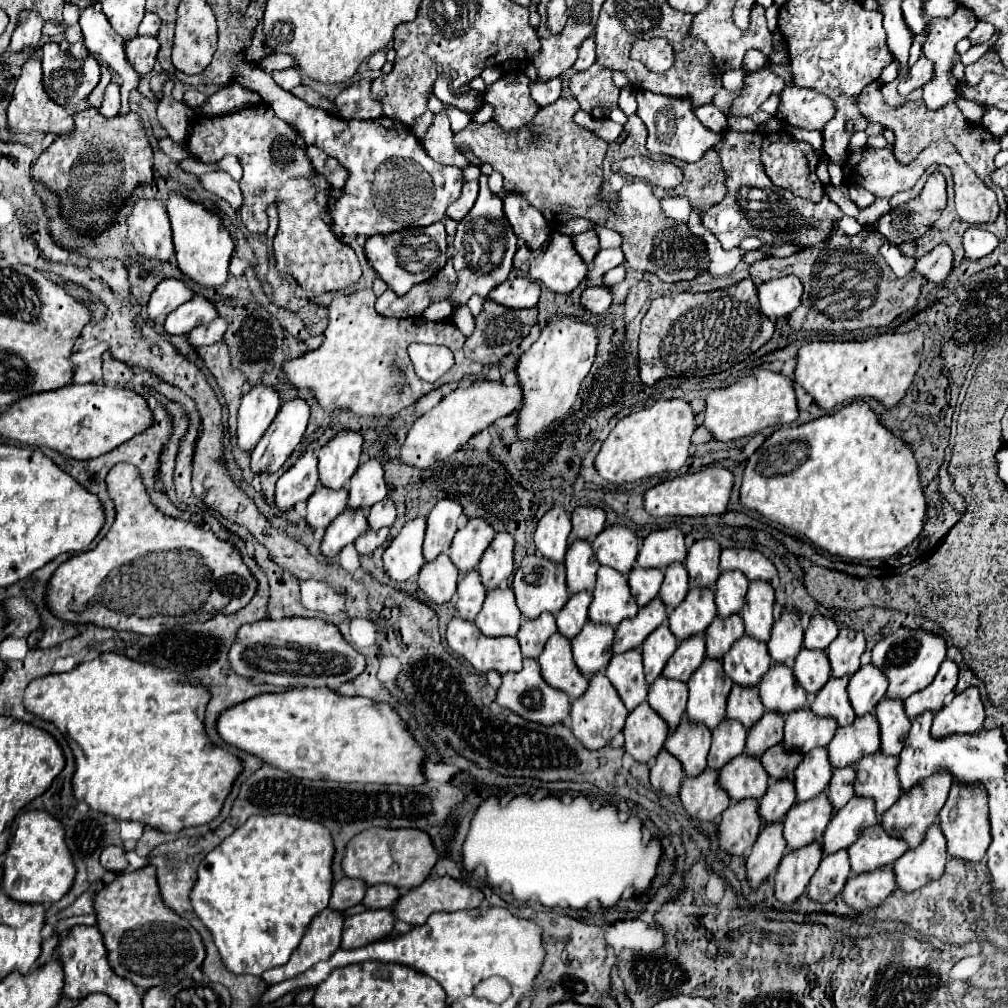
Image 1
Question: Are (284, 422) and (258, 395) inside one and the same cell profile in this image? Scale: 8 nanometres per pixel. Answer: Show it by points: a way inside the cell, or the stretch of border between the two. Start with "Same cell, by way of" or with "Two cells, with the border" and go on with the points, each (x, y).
Two cells, with the border (251, 453), (263, 437), (263, 434), (272, 426), (273, 420), (279, 413), (282, 404)

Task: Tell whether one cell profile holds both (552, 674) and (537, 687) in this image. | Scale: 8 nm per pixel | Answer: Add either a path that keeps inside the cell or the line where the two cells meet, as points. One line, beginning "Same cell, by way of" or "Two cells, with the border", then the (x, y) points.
Two cells, with the border (538, 660), (543, 680), (549, 686), (555, 688), (555, 690), (560, 690), (567, 694), (571, 702)

